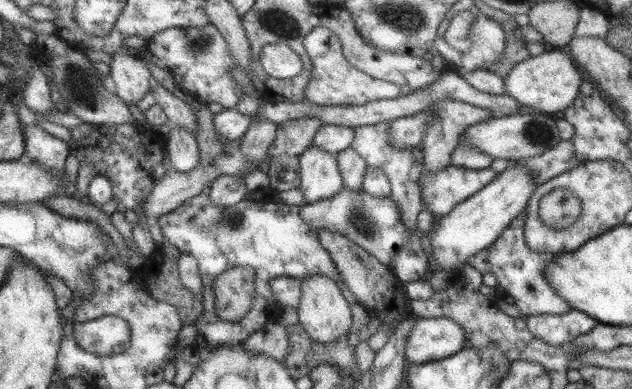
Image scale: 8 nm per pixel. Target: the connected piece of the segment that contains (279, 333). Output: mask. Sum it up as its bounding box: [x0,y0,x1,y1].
[242,319,290,361]

